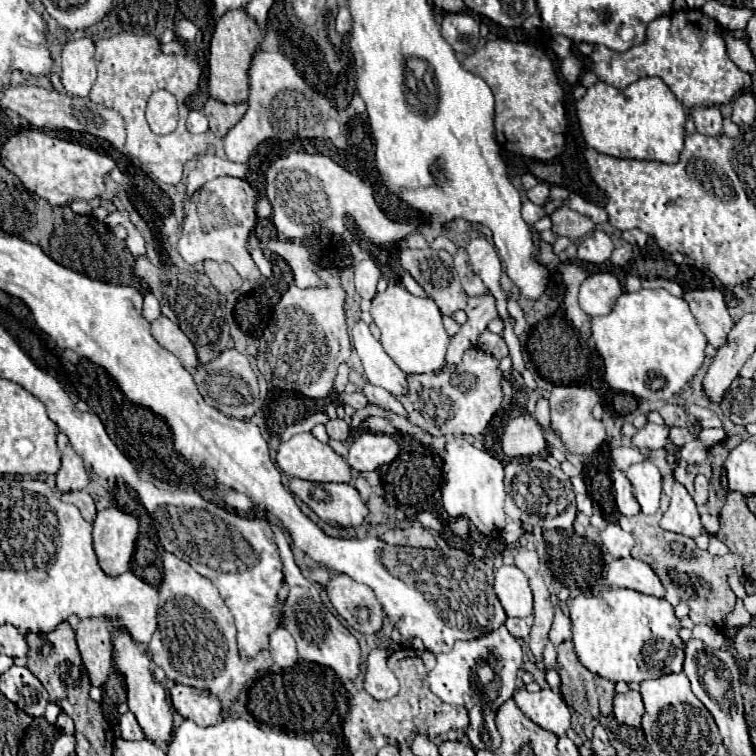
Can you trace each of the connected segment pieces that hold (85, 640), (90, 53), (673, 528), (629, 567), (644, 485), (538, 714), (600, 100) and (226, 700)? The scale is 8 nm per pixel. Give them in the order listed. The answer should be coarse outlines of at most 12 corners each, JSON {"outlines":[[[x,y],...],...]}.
{"outlines":[[[80,620],[76,640],[92,686],[112,670],[106,620]],[[94,42],[62,50],[62,86],[88,96],[96,82]],[[682,484],[674,486],[660,526],[698,538],[708,534],[694,500]],[[632,556],[614,560],[606,580],[656,598],[664,596],[654,570]],[[654,462],[632,464],[626,478],[644,514],[660,508],[662,476]],[[544,688],[514,692],[518,708],[556,736],[570,730],[570,710],[560,694]],[[660,78],[596,82],[576,102],[586,144],[674,164],[684,106]],[[170,552],[148,644],[230,708],[274,664],[242,658],[218,588]]]}

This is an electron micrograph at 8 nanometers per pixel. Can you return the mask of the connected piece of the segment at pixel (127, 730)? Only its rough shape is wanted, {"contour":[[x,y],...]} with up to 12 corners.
{"contour":[[132,712],[122,714],[120,734],[124,740],[142,740],[144,732]]}

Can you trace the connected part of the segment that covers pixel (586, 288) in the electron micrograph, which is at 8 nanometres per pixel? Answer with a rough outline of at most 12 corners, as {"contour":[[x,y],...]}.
{"contour":[[602,272],[582,282],[578,302],[588,316],[604,316],[622,286]]}

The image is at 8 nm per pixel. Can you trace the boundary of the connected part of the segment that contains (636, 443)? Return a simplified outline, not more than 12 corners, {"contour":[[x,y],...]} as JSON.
{"contour":[[646,424],[632,436],[638,450],[664,448],[668,428]]}

